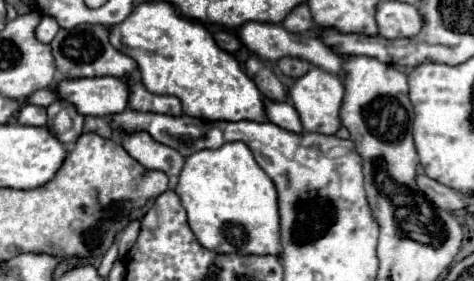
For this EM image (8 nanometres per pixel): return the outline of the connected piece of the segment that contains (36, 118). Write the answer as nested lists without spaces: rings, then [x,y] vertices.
[[[24,104],[24,108],[18,112],[18,122],[24,126],[46,126],[46,108],[34,106],[34,104]]]

